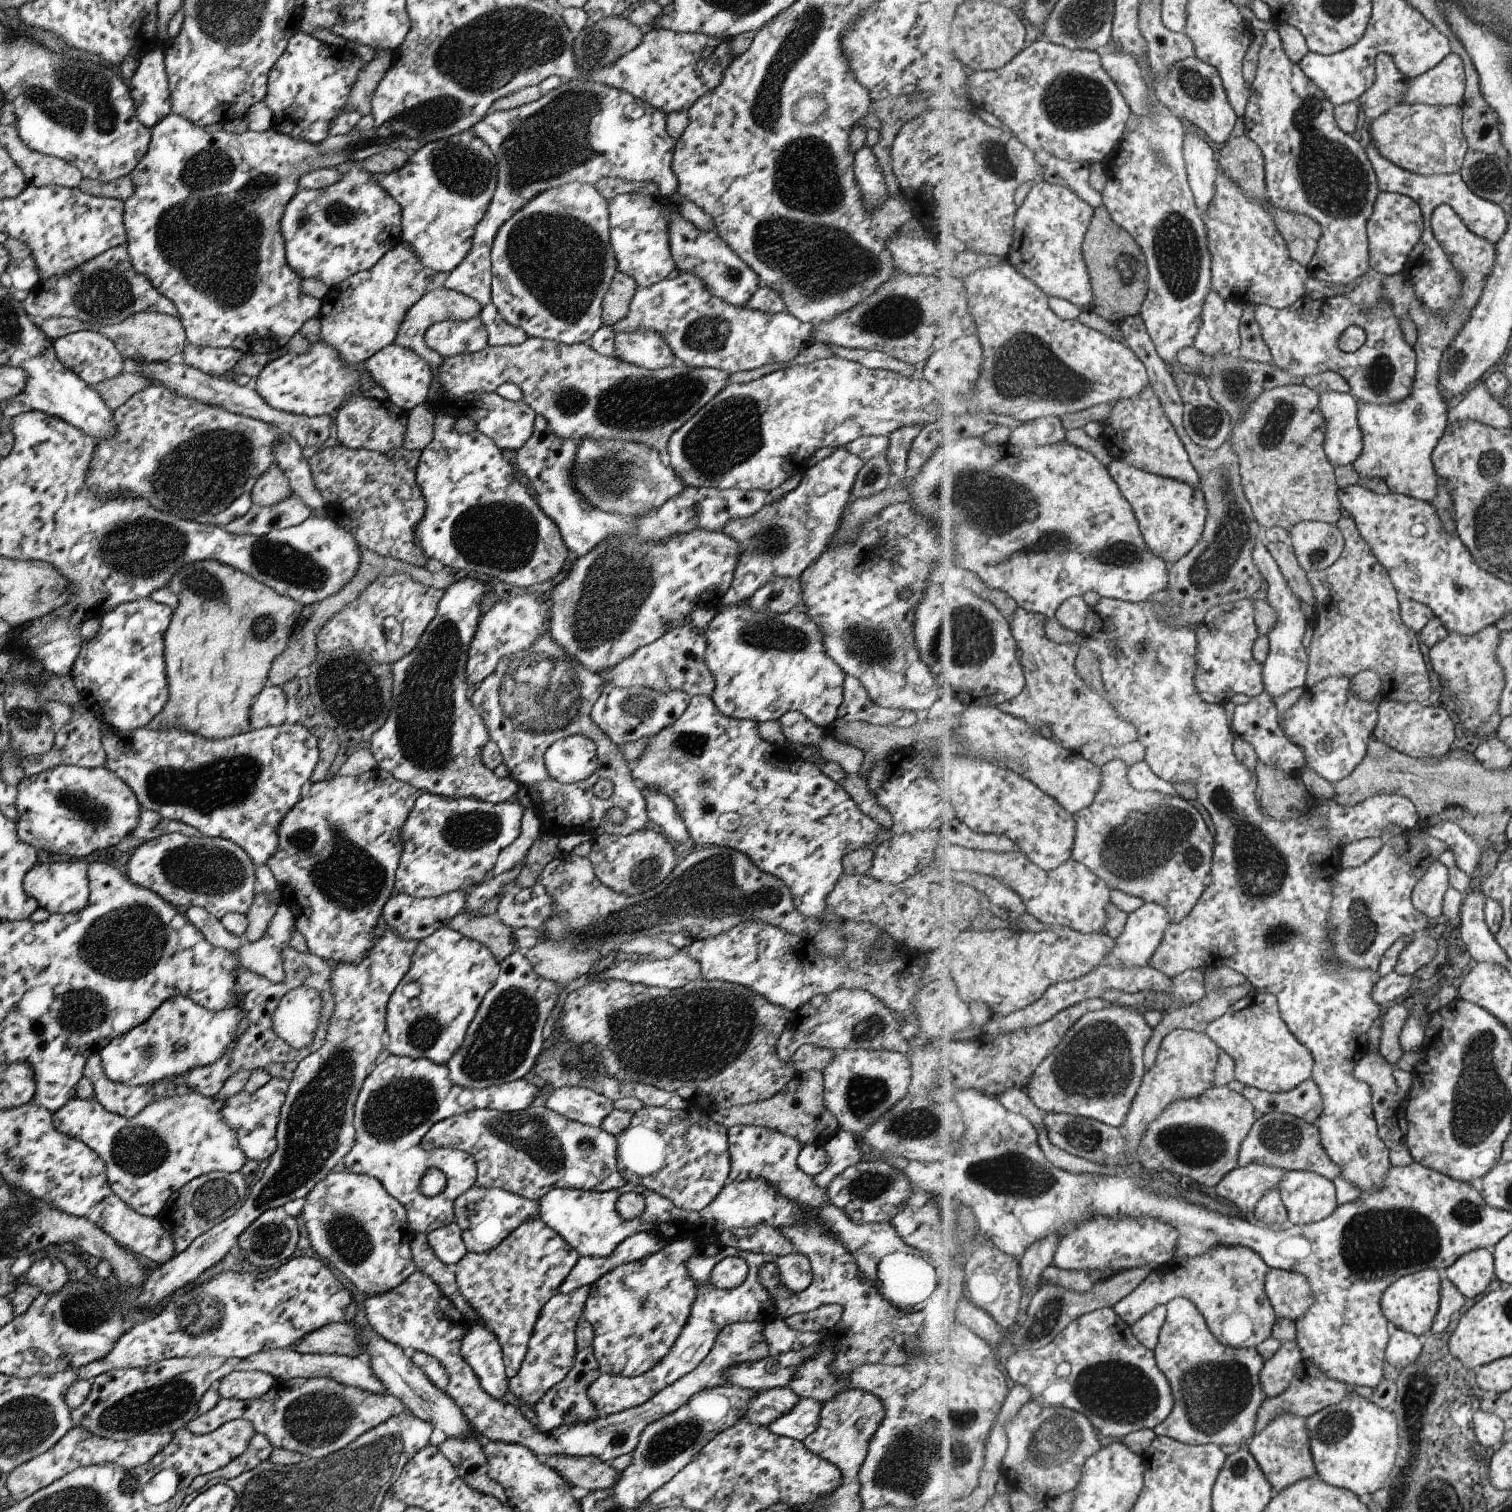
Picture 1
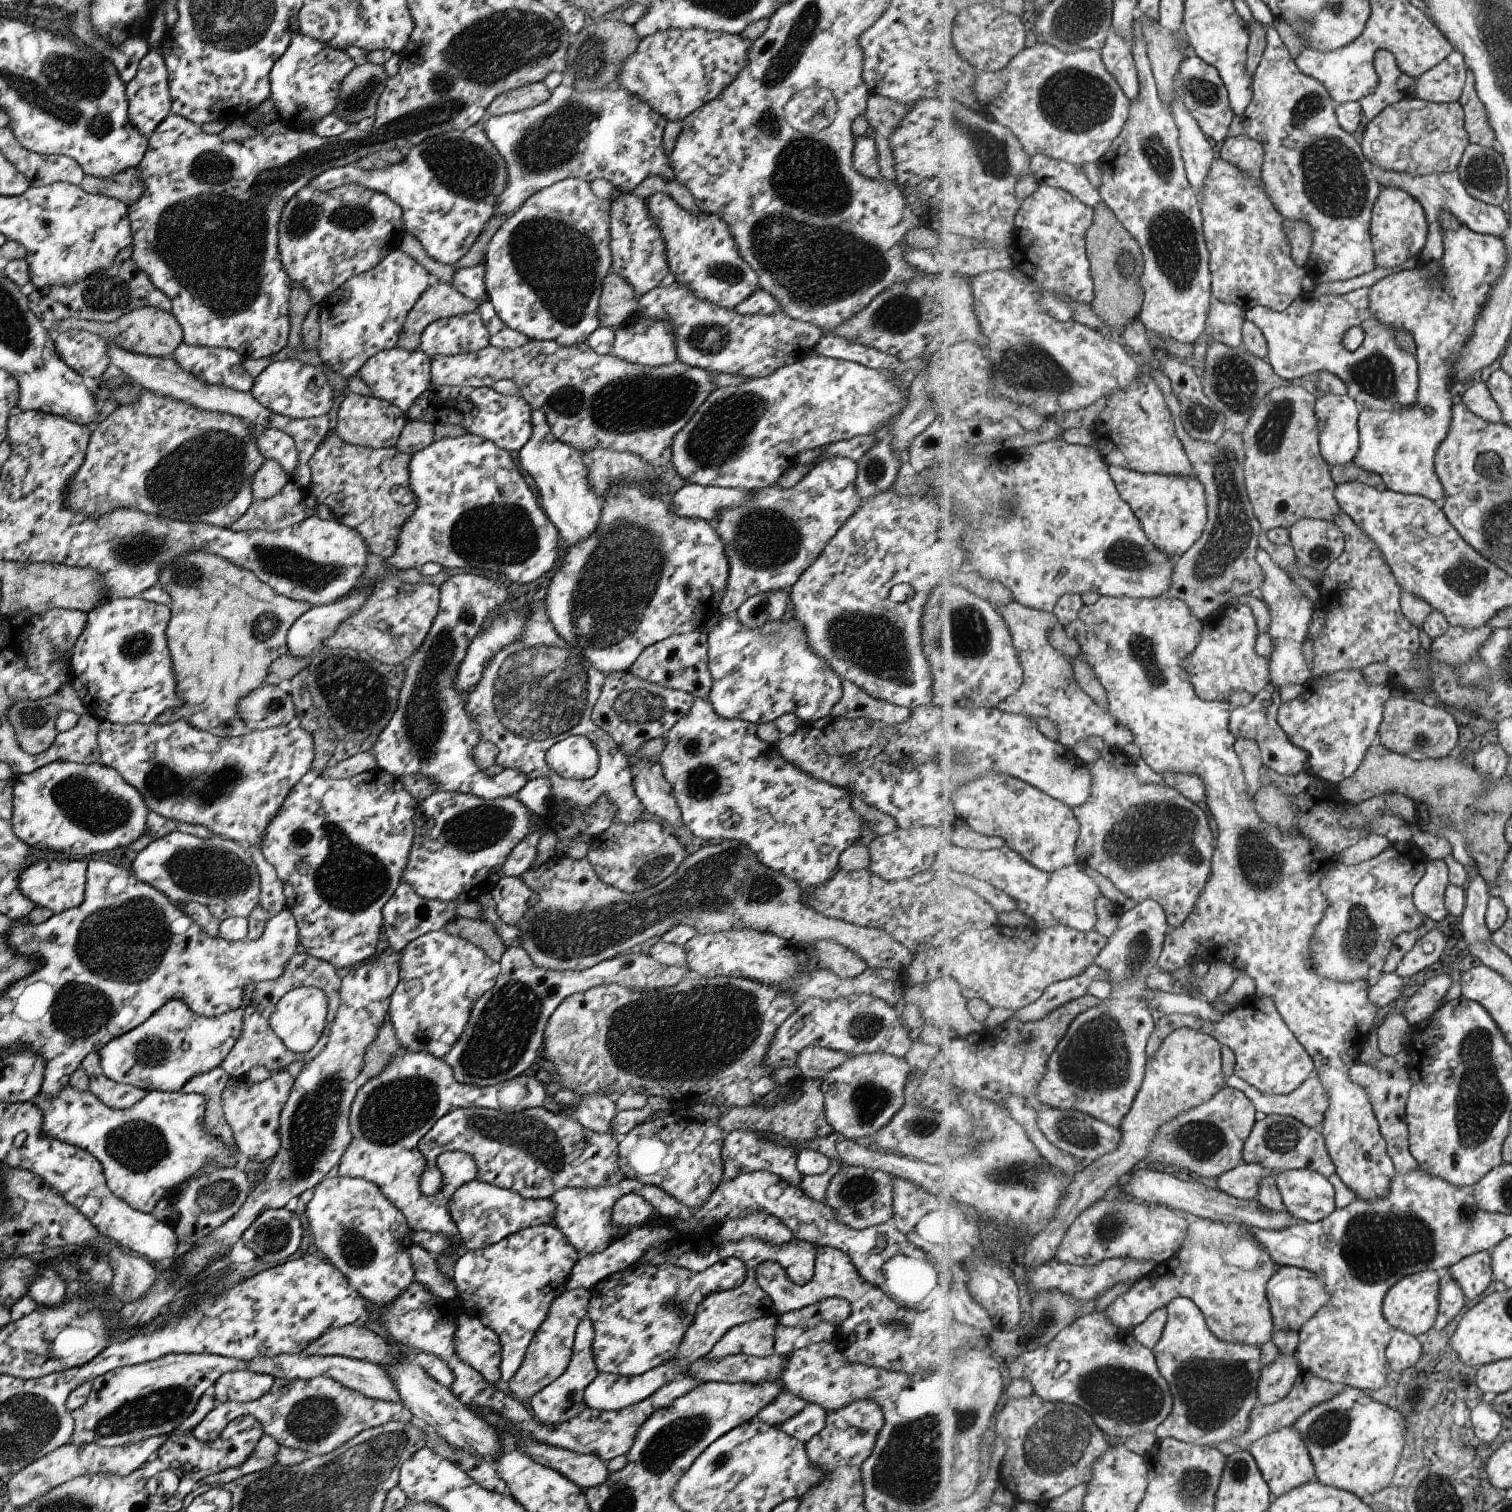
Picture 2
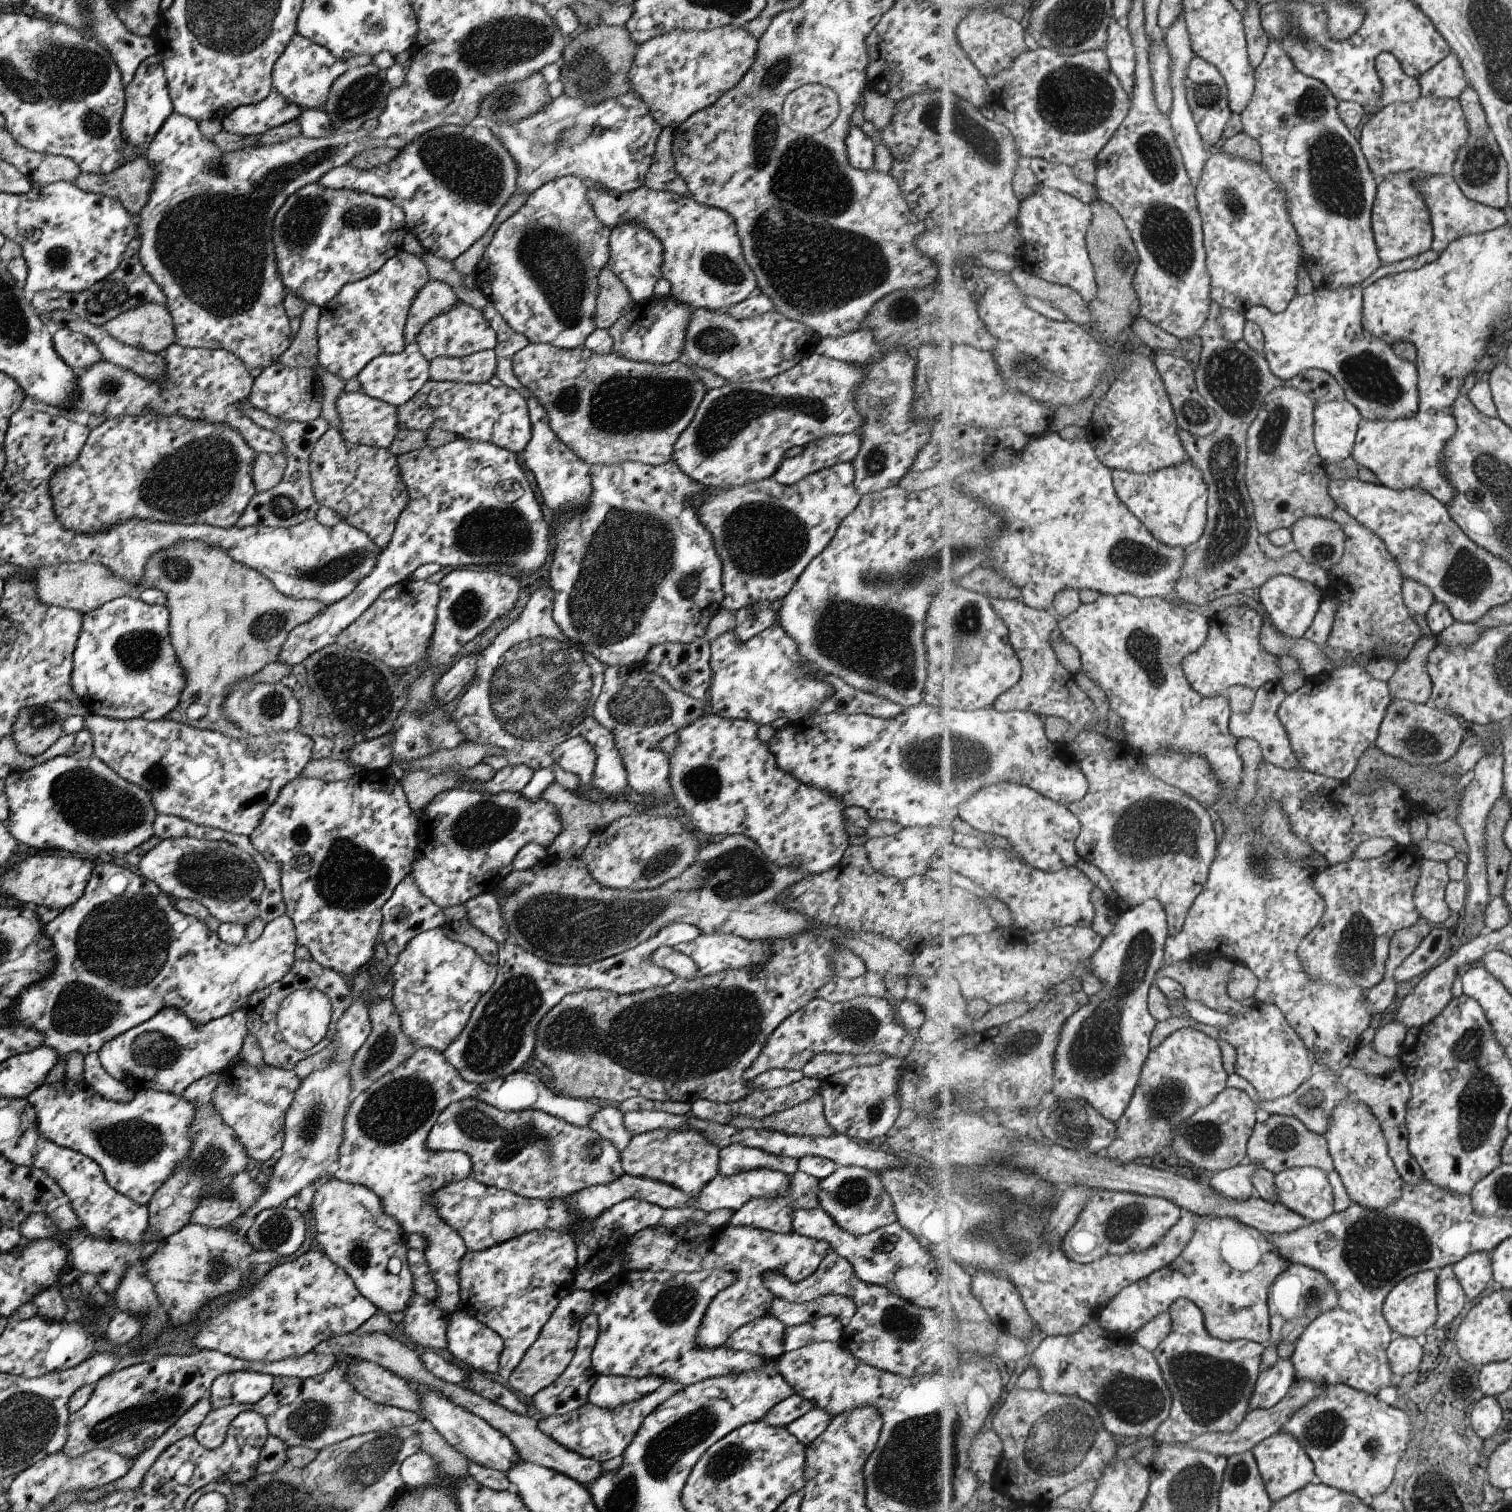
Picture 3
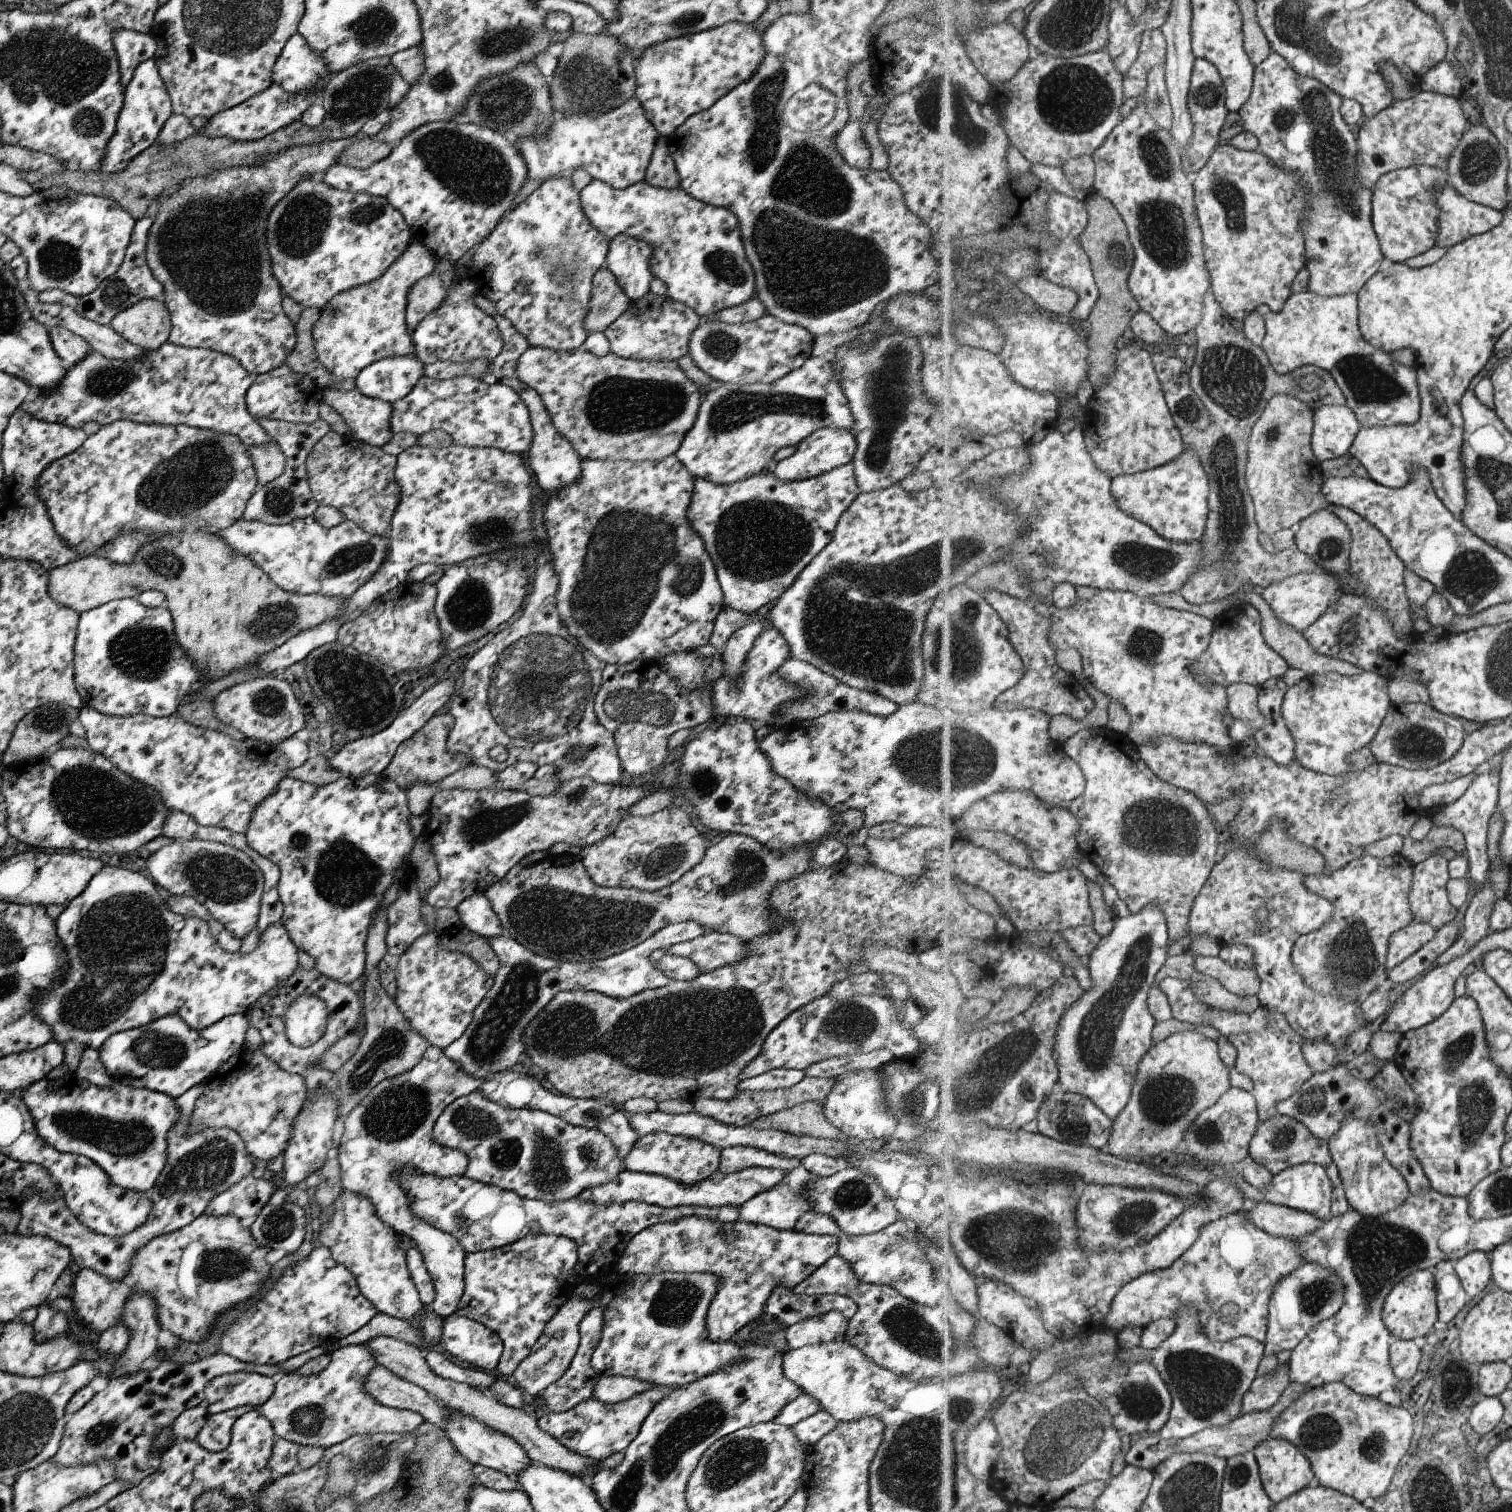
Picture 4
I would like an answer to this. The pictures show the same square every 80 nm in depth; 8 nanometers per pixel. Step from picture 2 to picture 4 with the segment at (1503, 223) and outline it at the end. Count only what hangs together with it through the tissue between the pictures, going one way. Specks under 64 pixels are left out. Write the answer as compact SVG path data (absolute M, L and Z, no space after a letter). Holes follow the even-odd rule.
M1445 182L1436 191L1442 210L1437 246L1451 248L1469 237L1485 234L1499 226L1506 217L1504 211L1474 203Z

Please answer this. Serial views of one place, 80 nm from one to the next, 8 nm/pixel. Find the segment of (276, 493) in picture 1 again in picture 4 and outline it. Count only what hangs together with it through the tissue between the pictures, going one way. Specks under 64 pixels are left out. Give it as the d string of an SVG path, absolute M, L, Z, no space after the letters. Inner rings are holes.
M273 440L247 447L247 452L252 460L257 486L271 482L282 473L284 454Z

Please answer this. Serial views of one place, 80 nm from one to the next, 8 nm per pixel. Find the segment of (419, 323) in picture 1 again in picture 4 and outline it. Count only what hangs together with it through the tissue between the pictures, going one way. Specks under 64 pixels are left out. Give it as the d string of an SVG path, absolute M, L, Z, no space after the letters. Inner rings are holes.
M433 273L415 281L406 294L404 319L411 334L415 325L444 301L447 287L443 280Z

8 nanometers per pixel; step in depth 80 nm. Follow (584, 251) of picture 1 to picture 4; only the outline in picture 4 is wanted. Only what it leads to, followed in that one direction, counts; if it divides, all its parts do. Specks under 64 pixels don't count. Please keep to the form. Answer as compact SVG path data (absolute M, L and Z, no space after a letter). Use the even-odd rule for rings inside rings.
M568 175L559 179L547 179L540 184L529 196L526 196L520 203L517 203L509 212L505 213L496 224L489 236L486 236L477 246L475 246L470 263L464 268L465 278L474 282L477 294L486 297L496 308L496 314L505 317L511 322L512 327L528 342L529 347L541 347L552 351L569 352L578 349L585 340L586 332L582 327L582 320L585 316L589 304L591 292L591 279L596 270L603 266L608 251L608 242L601 233L598 233L586 220L579 206L579 193L572 187L572 182Z

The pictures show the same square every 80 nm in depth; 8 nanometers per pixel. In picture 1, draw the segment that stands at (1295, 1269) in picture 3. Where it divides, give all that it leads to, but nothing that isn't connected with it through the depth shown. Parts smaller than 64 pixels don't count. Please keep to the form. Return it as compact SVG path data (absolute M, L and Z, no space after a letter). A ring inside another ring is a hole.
M1272 1268L1266 1291L1279 1321L1291 1319L1296 1324L1316 1301L1309 1279L1290 1270Z

